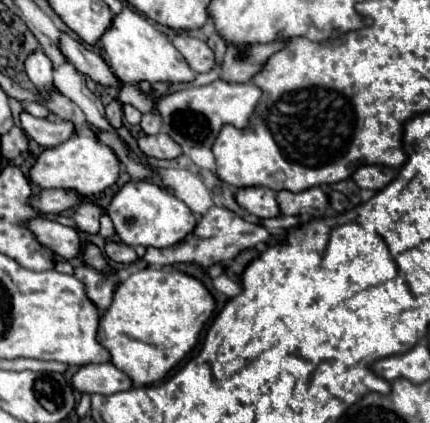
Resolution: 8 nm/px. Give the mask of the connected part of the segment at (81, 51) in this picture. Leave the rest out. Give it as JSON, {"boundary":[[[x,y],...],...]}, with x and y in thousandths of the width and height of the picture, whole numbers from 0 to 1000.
{"boundary":[[[153,76],[140,80],[135,113],[149,128],[149,137],[158,137],[158,147],[172,151],[177,165],[191,170],[195,180],[209,180],[219,194],[228,194],[237,203],[270,203],[274,189],[256,170],[247,142],[237,132],[228,132],[223,123],[205,118],[191,99],[167,90],[163,80],[153,80]]]}

